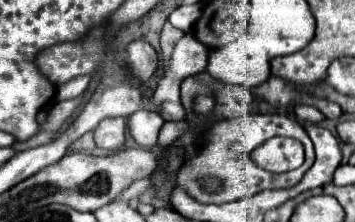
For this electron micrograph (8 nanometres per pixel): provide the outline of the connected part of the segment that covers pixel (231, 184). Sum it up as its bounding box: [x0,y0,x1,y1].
[172,114,314,204]

